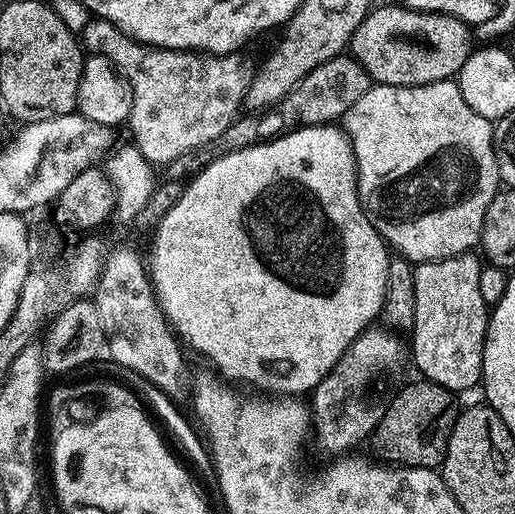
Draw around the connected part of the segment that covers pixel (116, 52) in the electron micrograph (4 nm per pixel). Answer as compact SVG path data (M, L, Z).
M95 16L89 17L82 35L82 46L89 55L101 54L102 56L106 56L106 60L110 60L113 66L123 74L124 79L130 84L130 88L134 92L134 108L132 109L132 117L130 119L130 127L132 126L131 141L140 149L142 156L146 156L146 160L153 164L173 162L174 160L178 160L178 156L182 156L182 152L190 152L190 148L198 148L198 144L206 144L209 140L214 140L214 136L218 136L226 128L230 128L232 121L241 113L248 96L250 69L248 70L247 64L240 59L241 55L239 53L221 55L202 54L195 50L164 50L160 46L148 46L145 42L139 42L130 36L126 36L126 32L122 32L118 27L110 24L104 18Z

